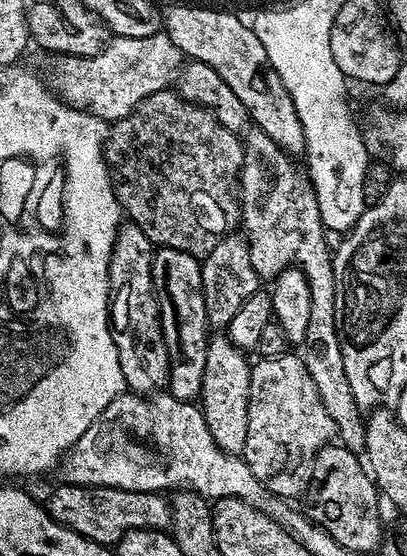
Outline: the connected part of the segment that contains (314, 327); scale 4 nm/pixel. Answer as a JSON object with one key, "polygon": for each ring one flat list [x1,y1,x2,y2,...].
{"polygon":[[251,130,242,137,243,168,239,172,241,197,241,228,251,246,251,261,255,272,271,282,287,268,299,268,308,279,312,290,312,318,305,341,305,363,329,418,333,418,338,439,343,447,362,453,365,446,364,413,359,413,361,402,349,386,345,374,343,351,339,345,337,301,335,298,335,266,333,252,327,249,328,233,323,227,321,210,310,179,299,177,290,155,269,138,269,134]]}

